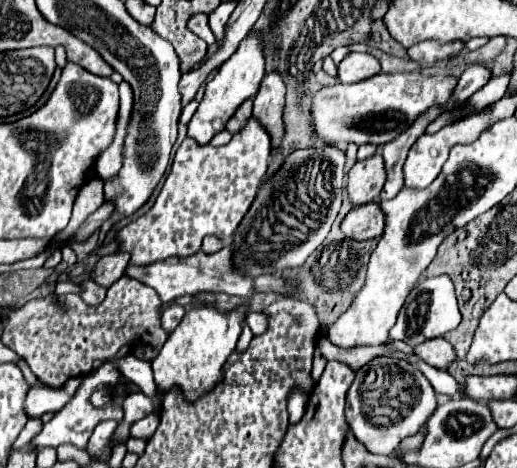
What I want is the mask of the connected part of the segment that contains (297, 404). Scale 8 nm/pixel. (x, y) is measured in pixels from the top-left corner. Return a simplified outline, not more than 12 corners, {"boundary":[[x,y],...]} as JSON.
{"boundary":[[291,390],[289,424],[297,424],[305,414],[307,396]]}

